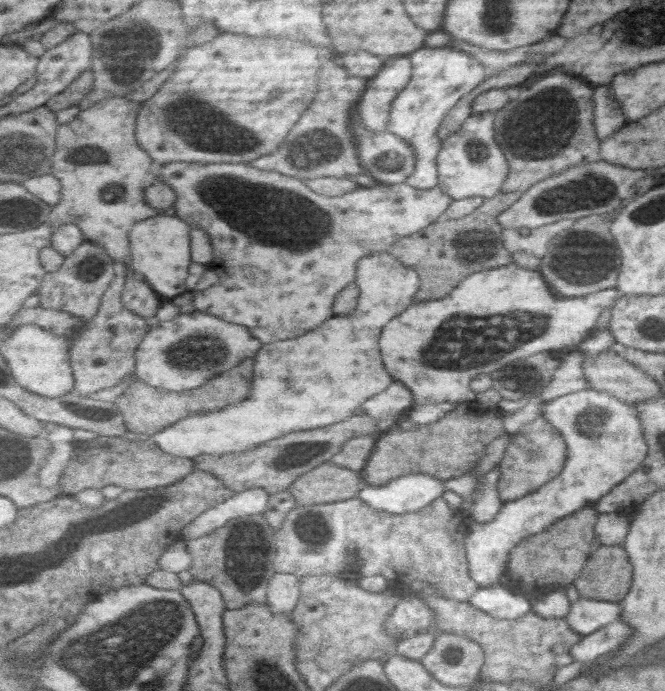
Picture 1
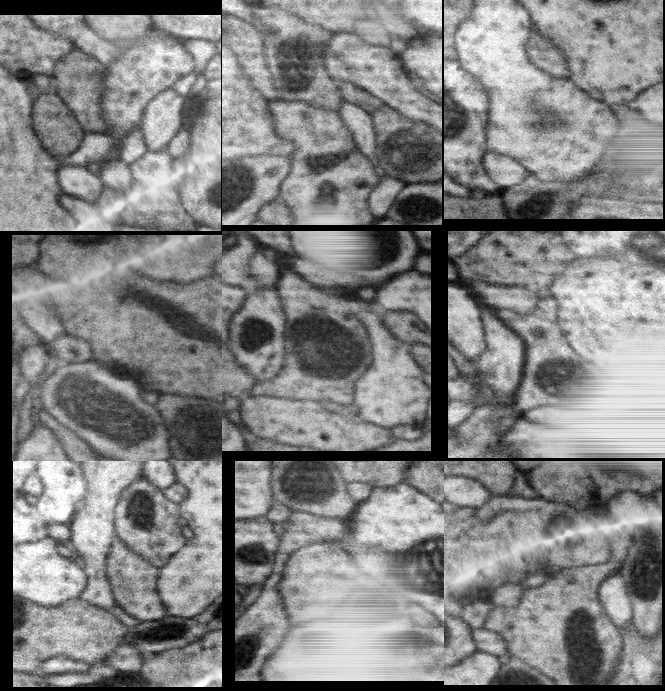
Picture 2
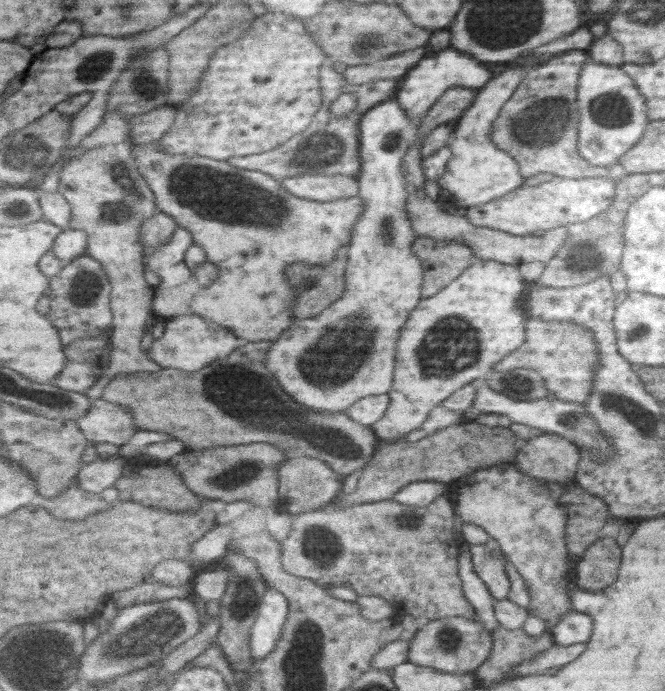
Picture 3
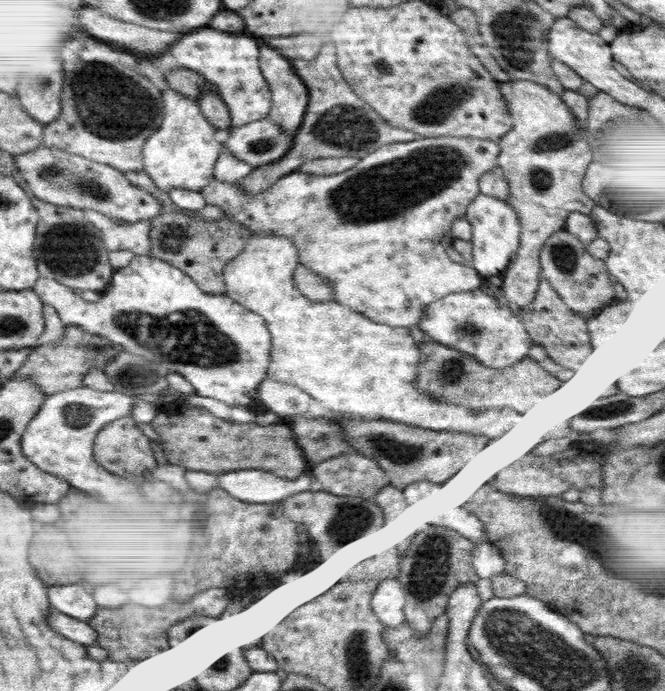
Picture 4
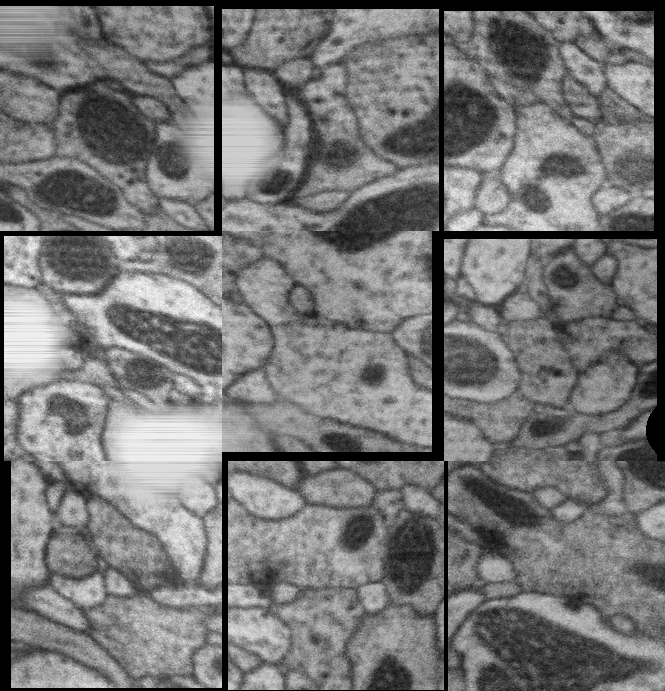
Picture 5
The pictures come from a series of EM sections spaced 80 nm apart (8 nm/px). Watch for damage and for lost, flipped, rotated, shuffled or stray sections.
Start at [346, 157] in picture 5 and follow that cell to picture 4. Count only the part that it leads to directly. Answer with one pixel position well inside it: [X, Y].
[335, 124]

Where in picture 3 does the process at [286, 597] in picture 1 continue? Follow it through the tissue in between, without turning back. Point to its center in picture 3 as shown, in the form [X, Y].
[273, 610]

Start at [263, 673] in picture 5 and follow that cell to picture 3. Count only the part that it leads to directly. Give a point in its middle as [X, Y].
[422, 688]

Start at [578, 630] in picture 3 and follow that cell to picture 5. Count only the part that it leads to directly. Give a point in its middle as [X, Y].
[90, 592]

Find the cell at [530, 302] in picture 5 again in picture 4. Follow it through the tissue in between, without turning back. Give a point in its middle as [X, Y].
[543, 160]

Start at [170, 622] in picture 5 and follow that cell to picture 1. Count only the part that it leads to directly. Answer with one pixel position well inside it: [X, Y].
[530, 649]

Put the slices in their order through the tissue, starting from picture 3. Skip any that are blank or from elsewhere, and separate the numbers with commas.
3, 2, 4, 1, 5

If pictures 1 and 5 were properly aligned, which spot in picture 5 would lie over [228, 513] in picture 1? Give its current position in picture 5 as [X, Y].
[437, 517]

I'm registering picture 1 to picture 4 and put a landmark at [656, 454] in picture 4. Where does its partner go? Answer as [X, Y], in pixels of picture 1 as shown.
[26, 454]

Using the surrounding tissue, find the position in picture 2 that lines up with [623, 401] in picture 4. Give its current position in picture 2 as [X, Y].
[165, 627]

